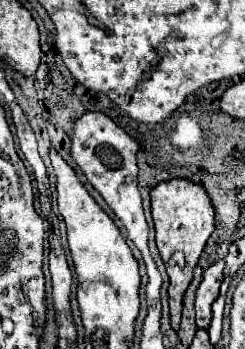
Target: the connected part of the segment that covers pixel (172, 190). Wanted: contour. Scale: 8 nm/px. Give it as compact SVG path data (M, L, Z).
M175 178L169 182L161 182L151 190L151 214L155 222L155 242L157 242L159 254L167 266L167 274L171 280L171 286L169 286L171 326L173 330L177 330L185 288L189 286L189 280L193 278L193 268L205 248L207 238L211 236L215 228L213 206L205 190L199 184L183 180L183 178Z

